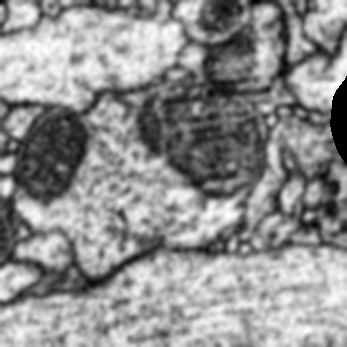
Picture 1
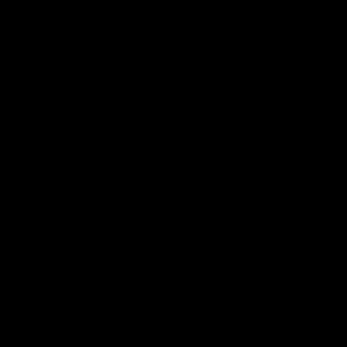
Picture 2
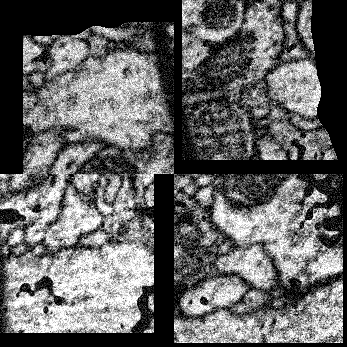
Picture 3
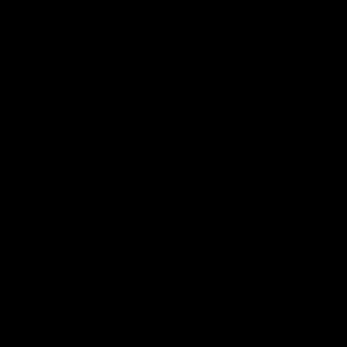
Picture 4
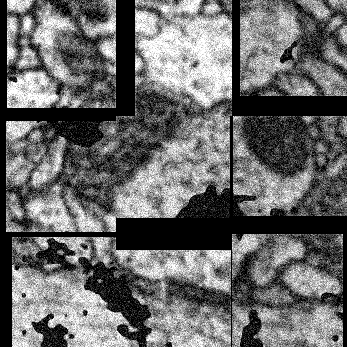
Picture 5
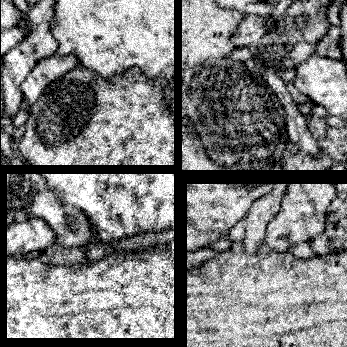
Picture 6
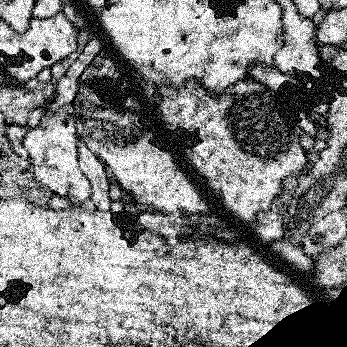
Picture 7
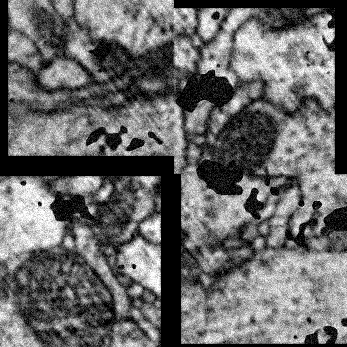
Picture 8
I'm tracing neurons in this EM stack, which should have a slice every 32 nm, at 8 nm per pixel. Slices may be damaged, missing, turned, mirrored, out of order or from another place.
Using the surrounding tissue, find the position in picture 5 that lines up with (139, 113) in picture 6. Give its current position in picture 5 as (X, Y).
(198, 134)

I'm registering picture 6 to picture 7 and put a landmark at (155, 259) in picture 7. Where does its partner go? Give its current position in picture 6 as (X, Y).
(195, 296)

